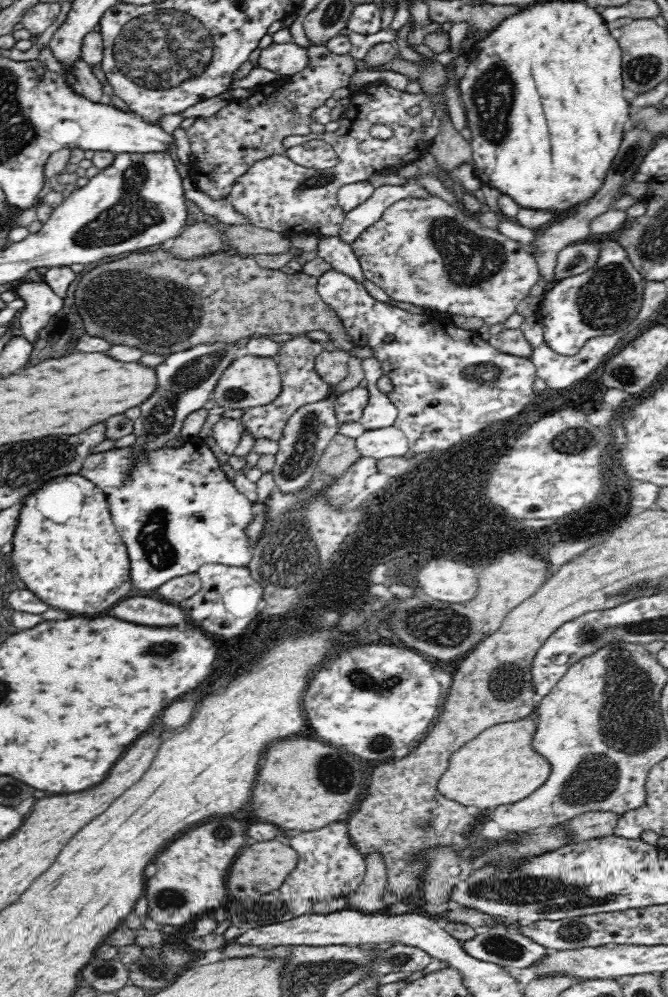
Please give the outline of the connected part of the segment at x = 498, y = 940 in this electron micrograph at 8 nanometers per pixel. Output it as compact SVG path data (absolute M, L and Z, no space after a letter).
M506 927L482 929L472 940L462 943L462 949L477 960L506 969L528 968L548 955L544 946Z

